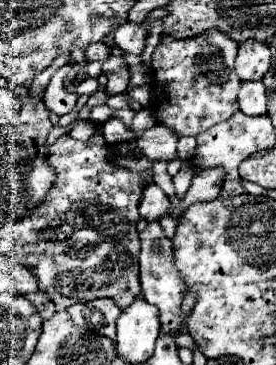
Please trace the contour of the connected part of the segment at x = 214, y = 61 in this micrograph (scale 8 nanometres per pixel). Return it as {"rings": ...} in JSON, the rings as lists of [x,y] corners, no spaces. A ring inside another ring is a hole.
{"rings":[[[217,29],[207,31],[205,35],[197,35],[193,39],[177,41],[167,53],[169,69],[155,69],[155,53],[151,57],[153,71],[153,115],[159,123],[169,127],[177,137],[199,135],[201,131],[233,117],[239,111],[237,93],[241,87],[239,77],[235,77],[235,53],[237,43],[231,41],[225,33]],[[209,79],[209,83],[203,81]]]}

